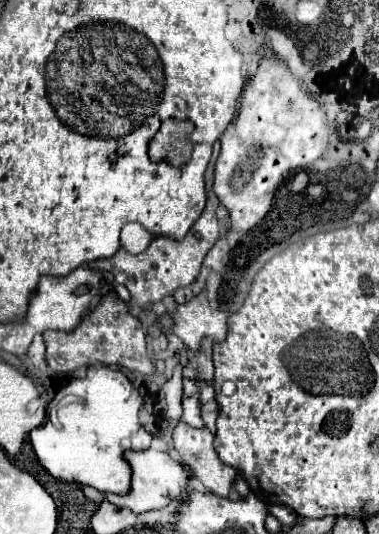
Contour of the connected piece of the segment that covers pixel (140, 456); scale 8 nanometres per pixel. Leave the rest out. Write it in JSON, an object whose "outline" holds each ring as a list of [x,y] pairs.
{"outline":[[[148,447],[146,451],[126,451],[126,461],[132,469],[130,491],[126,495],[106,495],[106,499],[118,507],[126,507],[132,513],[144,513],[152,509],[164,509],[170,501],[184,497],[184,487],[188,481],[188,471],[174,461],[166,451]]]}

